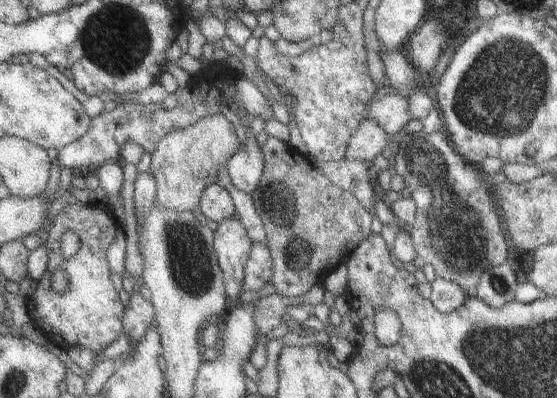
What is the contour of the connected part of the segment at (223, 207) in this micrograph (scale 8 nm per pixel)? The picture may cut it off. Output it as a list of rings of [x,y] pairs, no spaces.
[[[218,182],[204,193],[199,211],[210,221],[222,224],[235,217],[238,209],[232,193]]]

